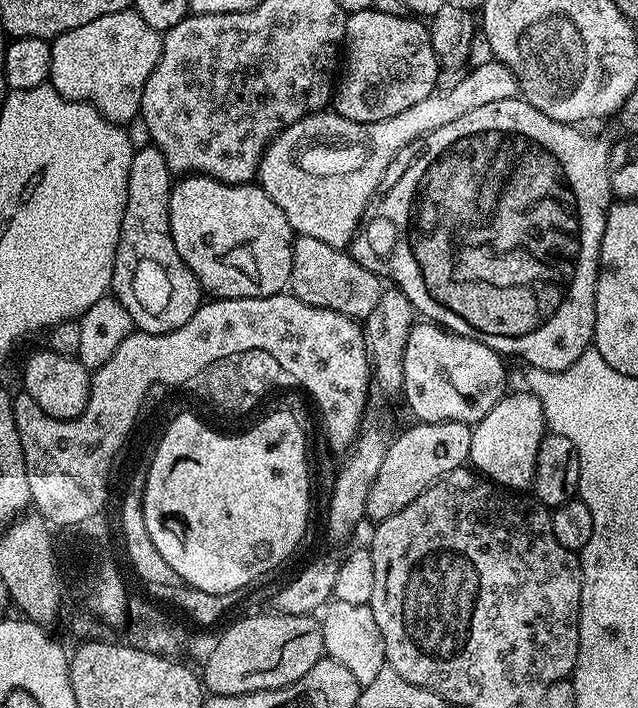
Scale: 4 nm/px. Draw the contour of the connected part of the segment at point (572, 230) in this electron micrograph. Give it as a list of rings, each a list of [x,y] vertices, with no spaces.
[[[523,98],[490,102],[490,106],[478,106],[478,110],[470,110],[470,114],[462,114],[462,118],[457,118],[456,121],[450,122],[447,126],[442,126],[438,130],[429,132],[427,136],[423,137],[422,145],[424,144],[424,149],[417,156],[408,157],[408,154],[401,155],[395,165],[389,168],[388,173],[384,175],[383,191],[370,201],[368,209],[364,211],[364,217],[360,220],[360,226],[356,230],[356,237],[352,239],[350,245],[351,256],[359,264],[366,266],[366,270],[375,272],[384,278],[389,276],[392,279],[390,280],[391,283],[399,288],[400,292],[409,299],[412,307],[425,321],[438,324],[440,327],[446,328],[459,336],[482,342],[486,346],[493,348],[495,352],[500,353],[501,357],[517,356],[518,359],[525,360],[525,365],[533,368],[541,368],[551,372],[564,372],[570,366],[574,366],[574,362],[578,362],[578,358],[583,352],[589,351],[596,334],[596,274],[600,271],[600,243],[602,242],[604,227],[608,221],[608,209],[614,200],[610,178],[608,177],[610,144],[607,144],[604,140],[599,140],[596,136],[587,136],[584,131],[583,127],[574,124],[563,124],[546,114],[542,114],[542,110],[530,106]]]

